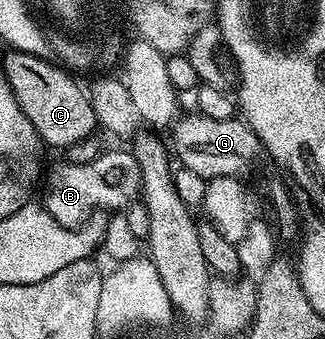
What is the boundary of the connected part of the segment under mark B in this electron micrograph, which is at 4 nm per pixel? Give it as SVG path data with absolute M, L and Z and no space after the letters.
M105 150L88 164L72 164L59 161L47 170L44 186L46 197L42 199L51 216L63 227L79 228L92 211L96 209L125 210L135 202L142 191L141 170L137 159L129 150Z

